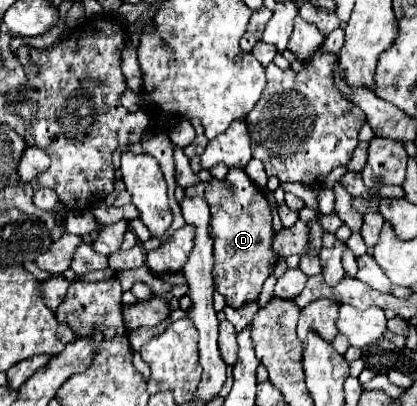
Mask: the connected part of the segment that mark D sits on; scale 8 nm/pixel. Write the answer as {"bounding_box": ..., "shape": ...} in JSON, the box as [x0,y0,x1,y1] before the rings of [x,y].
{"bounding_box":[188,167,276,309],"shape":[[[232,167],[222,181],[212,179],[210,183],[196,183],[196,185],[188,187],[188,195],[200,195],[210,205],[210,213],[212,213],[210,235],[214,237],[214,259],[216,259],[214,279],[218,281],[218,291],[226,297],[226,303],[234,309],[240,309],[248,303],[258,301],[258,295],[262,291],[262,283],[270,277],[272,259],[276,257],[276,253],[272,249],[272,237],[274,237],[272,215],[270,215],[270,207],[268,207],[268,201],[266,201],[262,189],[258,189],[252,183],[252,179],[244,173],[244,169]]]}

